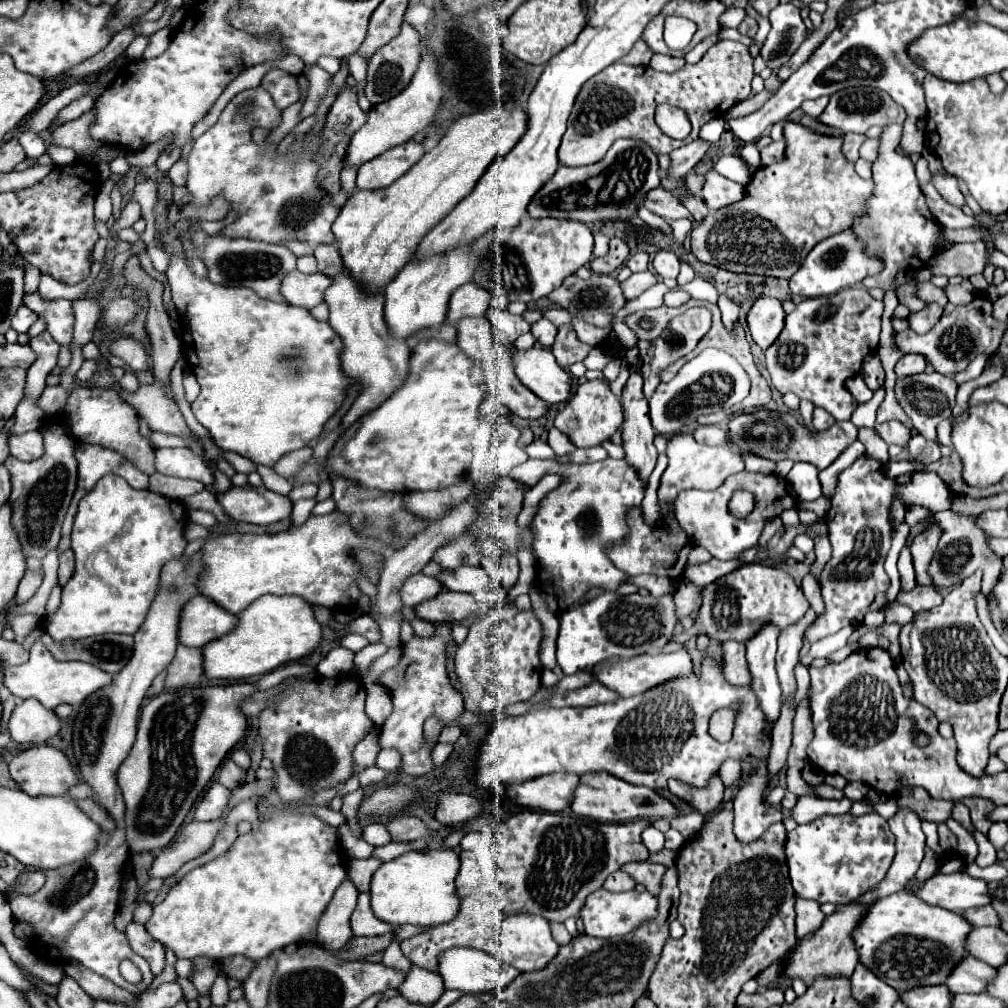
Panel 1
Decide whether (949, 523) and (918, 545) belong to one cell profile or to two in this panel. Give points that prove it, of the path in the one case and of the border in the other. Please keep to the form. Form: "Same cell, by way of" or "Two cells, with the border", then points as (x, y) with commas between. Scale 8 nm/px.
Two cells, with the border (934, 523), (939, 525), (941, 529), (941, 537), (928, 569), (929, 576), (932, 578), (935, 587)

